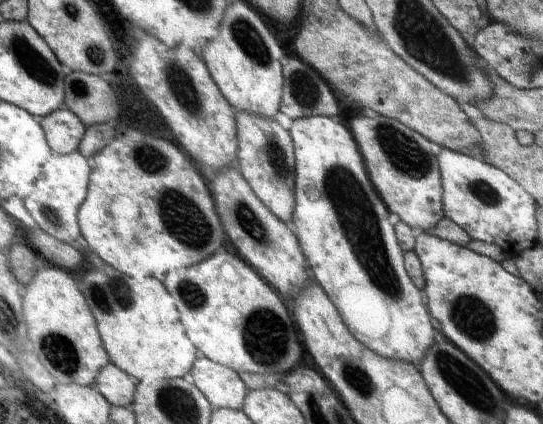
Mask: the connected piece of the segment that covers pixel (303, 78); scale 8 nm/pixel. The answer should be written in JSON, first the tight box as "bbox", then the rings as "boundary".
{"bbox":[279,57,341,120],"boundary":[[[299,57],[288,58],[287,64],[282,65],[284,79],[279,111],[290,120],[306,117],[323,116],[339,119],[341,110],[337,104],[337,96],[328,83]]]}

